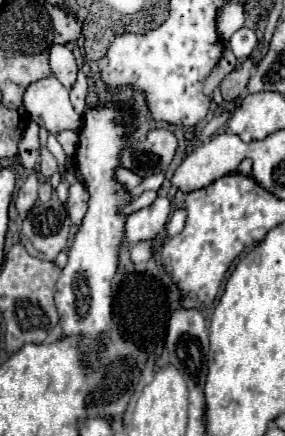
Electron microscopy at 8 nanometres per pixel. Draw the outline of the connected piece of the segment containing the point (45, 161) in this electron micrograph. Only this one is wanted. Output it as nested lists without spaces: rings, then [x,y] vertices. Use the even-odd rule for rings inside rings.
[[[42,144],[42,146],[40,146],[40,174],[46,176],[46,178],[50,178],[50,176],[56,172],[56,168],[58,168],[56,158],[54,158],[54,156],[48,152],[48,148]]]

